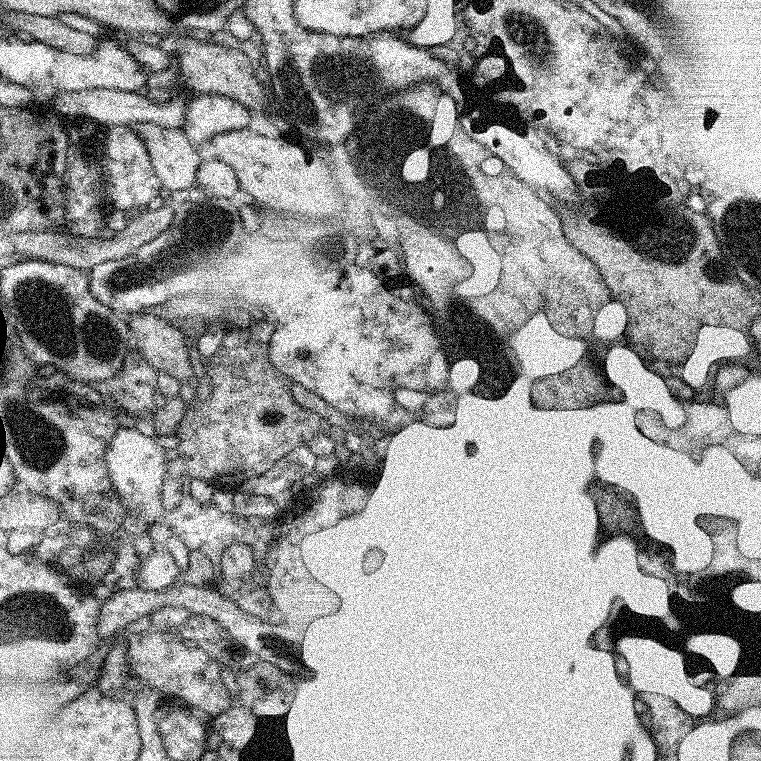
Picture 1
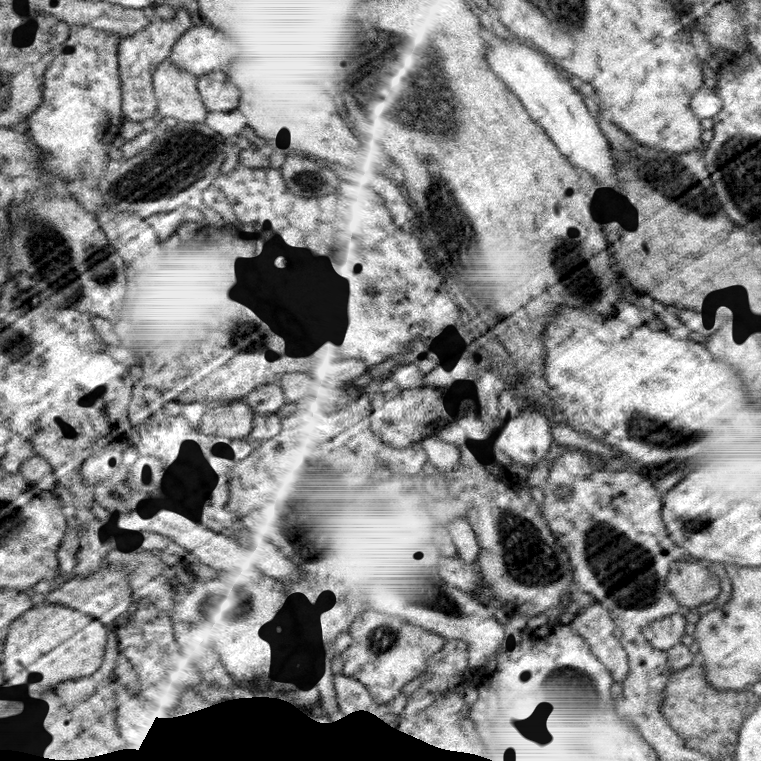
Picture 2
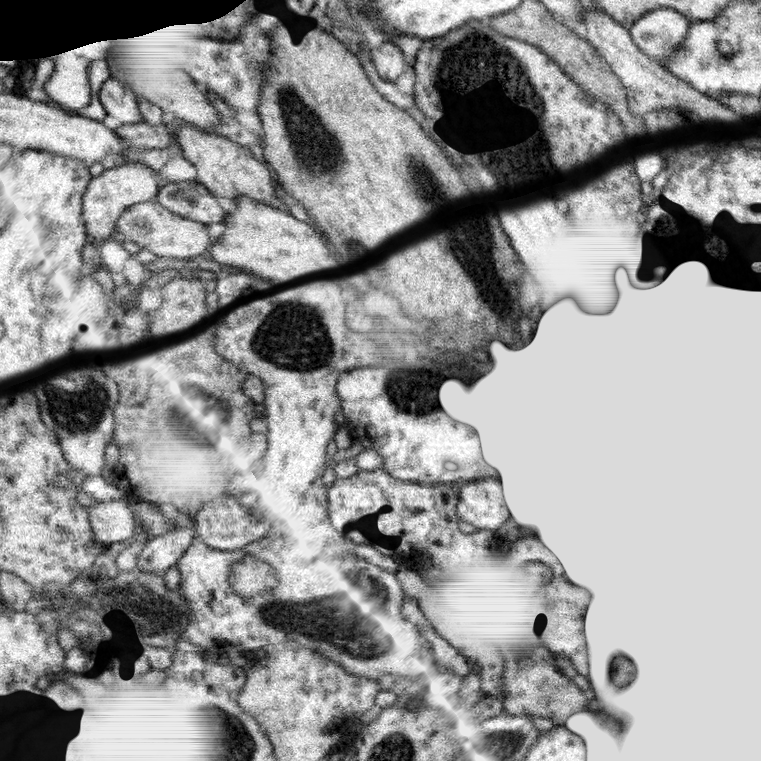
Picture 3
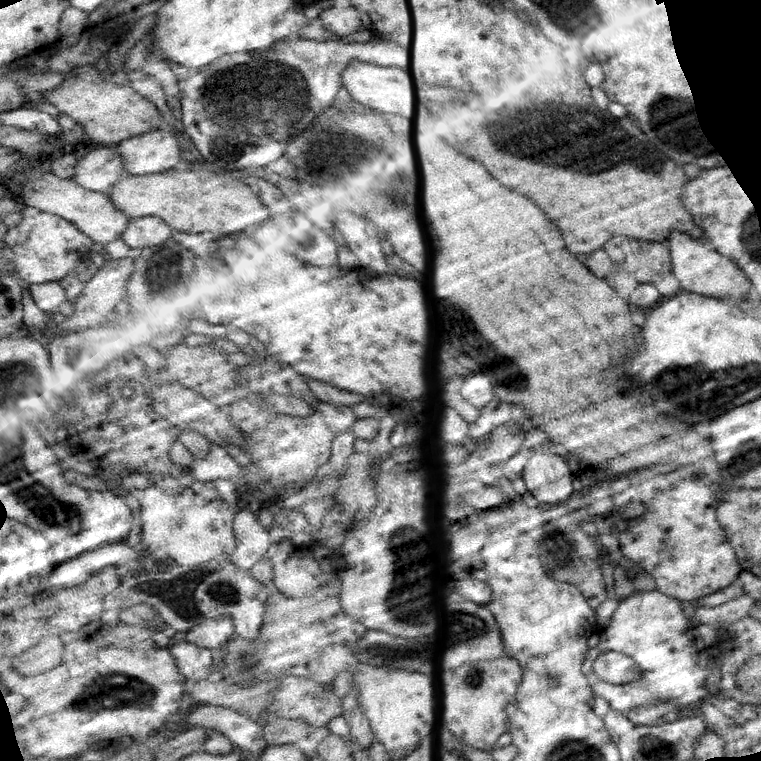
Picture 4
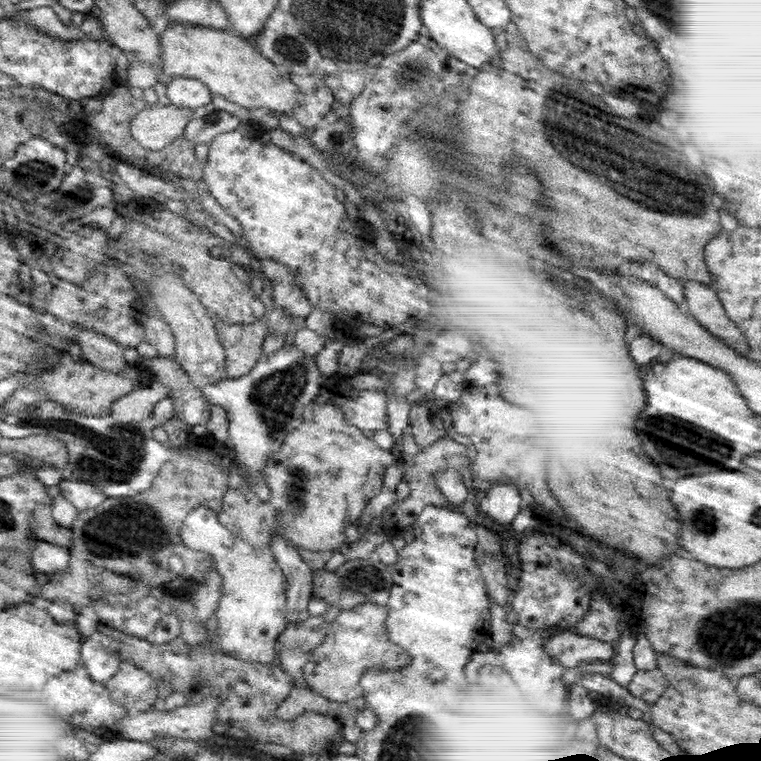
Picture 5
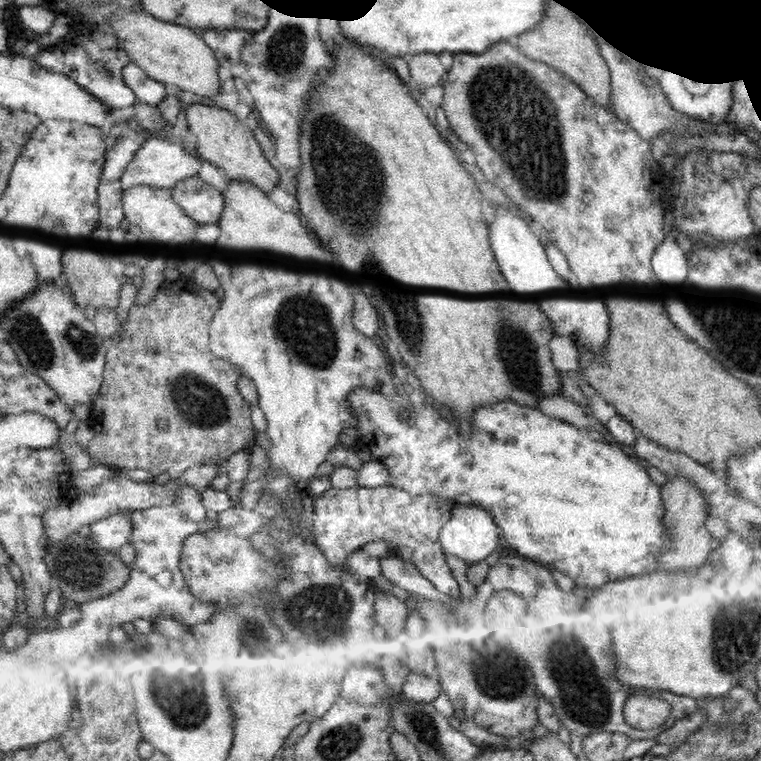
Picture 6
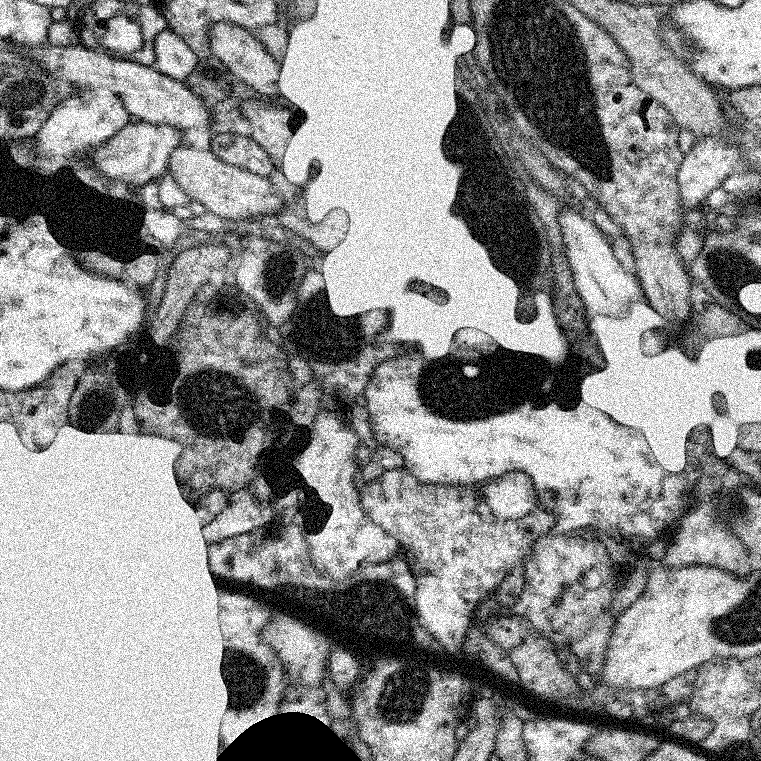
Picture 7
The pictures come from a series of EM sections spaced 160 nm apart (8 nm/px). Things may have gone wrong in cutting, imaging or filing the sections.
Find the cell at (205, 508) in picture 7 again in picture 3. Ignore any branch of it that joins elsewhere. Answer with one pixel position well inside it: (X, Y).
(159, 554)

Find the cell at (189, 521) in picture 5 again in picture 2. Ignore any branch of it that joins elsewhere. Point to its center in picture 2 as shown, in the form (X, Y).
(248, 617)

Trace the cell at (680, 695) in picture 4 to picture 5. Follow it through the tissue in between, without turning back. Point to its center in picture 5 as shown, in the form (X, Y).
(540, 677)

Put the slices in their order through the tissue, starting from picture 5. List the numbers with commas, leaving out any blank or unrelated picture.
5, 4, 1, 2, 6, 3, 7

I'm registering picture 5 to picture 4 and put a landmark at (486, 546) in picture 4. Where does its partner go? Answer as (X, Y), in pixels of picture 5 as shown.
(424, 523)

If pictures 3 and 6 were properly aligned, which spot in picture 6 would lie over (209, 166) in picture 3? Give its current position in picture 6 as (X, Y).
(228, 162)

